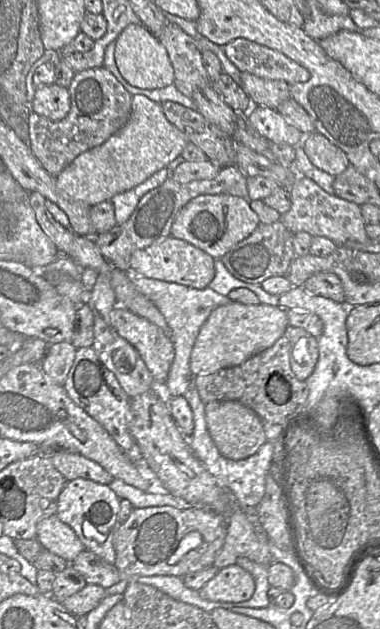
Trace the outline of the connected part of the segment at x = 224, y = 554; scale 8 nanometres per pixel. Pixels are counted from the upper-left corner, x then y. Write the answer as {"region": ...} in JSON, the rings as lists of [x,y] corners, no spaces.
{"region":[[[237,508],[228,515],[226,538],[212,566],[222,569],[236,564],[240,557],[265,566],[272,563],[269,540],[258,523],[256,509]]]}

